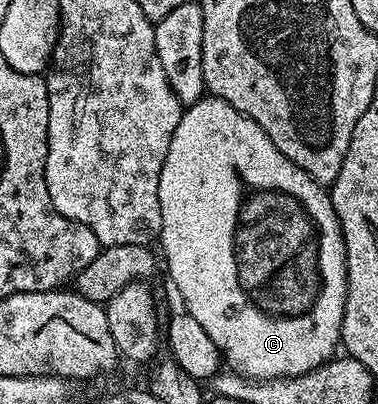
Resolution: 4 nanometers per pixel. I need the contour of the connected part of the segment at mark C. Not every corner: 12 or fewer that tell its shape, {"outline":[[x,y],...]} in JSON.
{"outline":[[189,105],[164,268],[249,380],[339,351],[329,191],[252,118]]}

